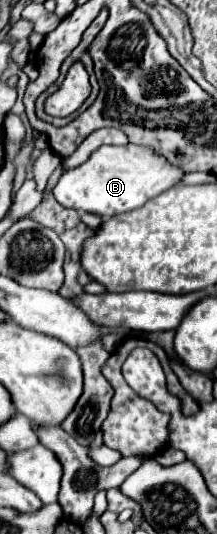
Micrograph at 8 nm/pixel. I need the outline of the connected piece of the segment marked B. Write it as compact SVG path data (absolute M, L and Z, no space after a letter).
M129 143L127 147L101 145L95 149L85 163L75 169L69 169L53 189L55 199L63 207L77 211L97 213L103 219L133 211L141 207L147 199L163 193L165 189L179 183L183 171L169 165L163 157L155 155L151 149Z

